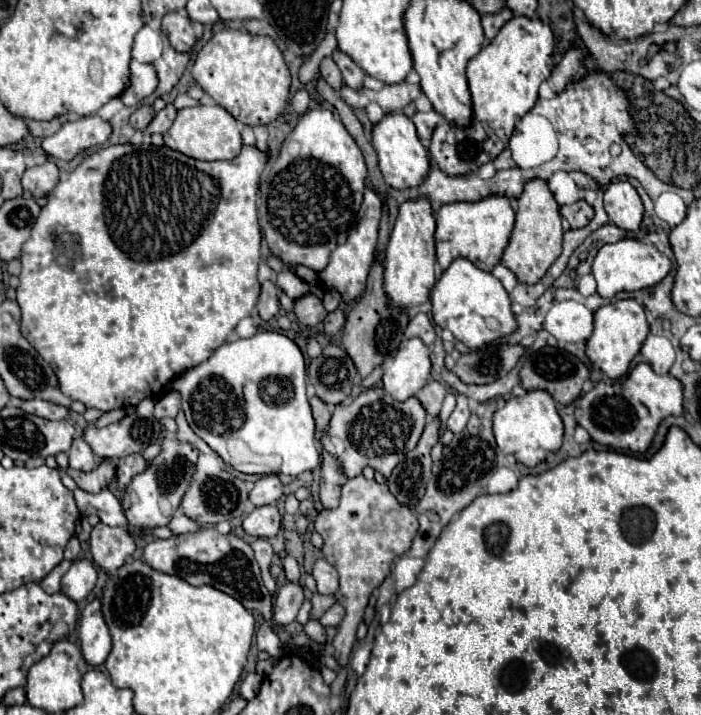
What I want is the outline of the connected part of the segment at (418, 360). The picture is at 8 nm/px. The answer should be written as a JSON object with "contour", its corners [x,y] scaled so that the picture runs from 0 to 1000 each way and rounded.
{"contour":[[[575,474],[572,485],[546,513],[546,544],[566,561],[589,555],[615,524],[612,485],[601,474]]]}

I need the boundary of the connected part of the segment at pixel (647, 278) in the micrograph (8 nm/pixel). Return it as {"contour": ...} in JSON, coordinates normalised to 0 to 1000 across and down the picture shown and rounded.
{"contour":[[[886,334],[880,340],[860,343],[846,368],[846,387],[852,393],[852,410],[857,415],[877,415],[886,407],[932,401],[943,396],[954,379],[957,379],[954,359],[943,357],[932,343],[923,343],[912,334]]]}

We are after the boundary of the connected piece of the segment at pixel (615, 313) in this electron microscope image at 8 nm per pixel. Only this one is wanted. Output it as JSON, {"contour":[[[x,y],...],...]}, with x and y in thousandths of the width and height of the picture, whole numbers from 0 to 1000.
{"contour":[[[889,418],[860,427],[849,435],[849,460],[837,474],[837,499],[846,515],[856,516],[872,530],[886,530],[897,519],[897,508],[912,494],[914,480],[926,469],[926,452],[920,446],[920,432],[906,418]]]}

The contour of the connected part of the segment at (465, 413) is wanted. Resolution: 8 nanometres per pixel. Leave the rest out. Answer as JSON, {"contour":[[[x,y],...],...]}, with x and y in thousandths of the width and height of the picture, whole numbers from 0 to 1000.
{"contour":[[[652,552],[652,569],[638,586],[638,600],[646,606],[658,606],[669,589],[669,561],[663,552]]]}

